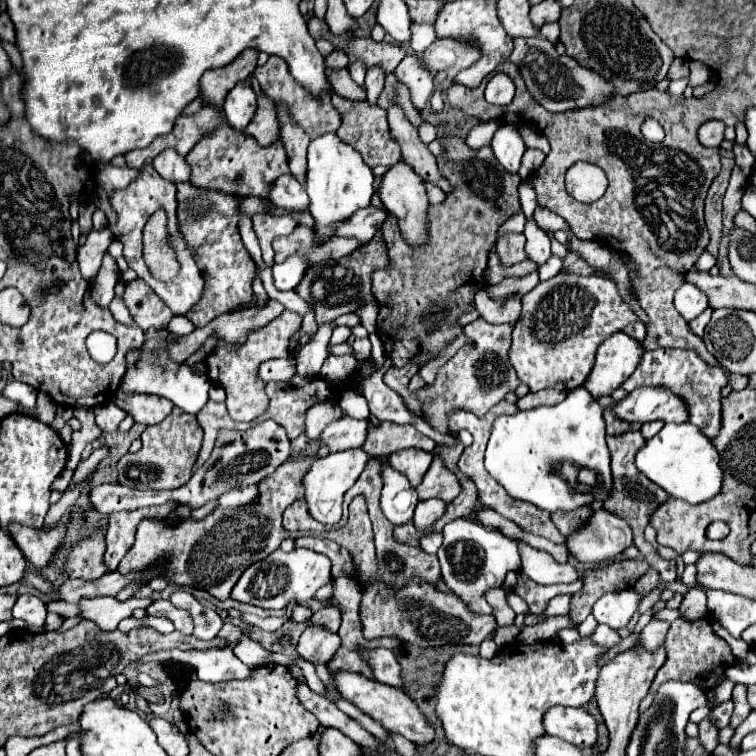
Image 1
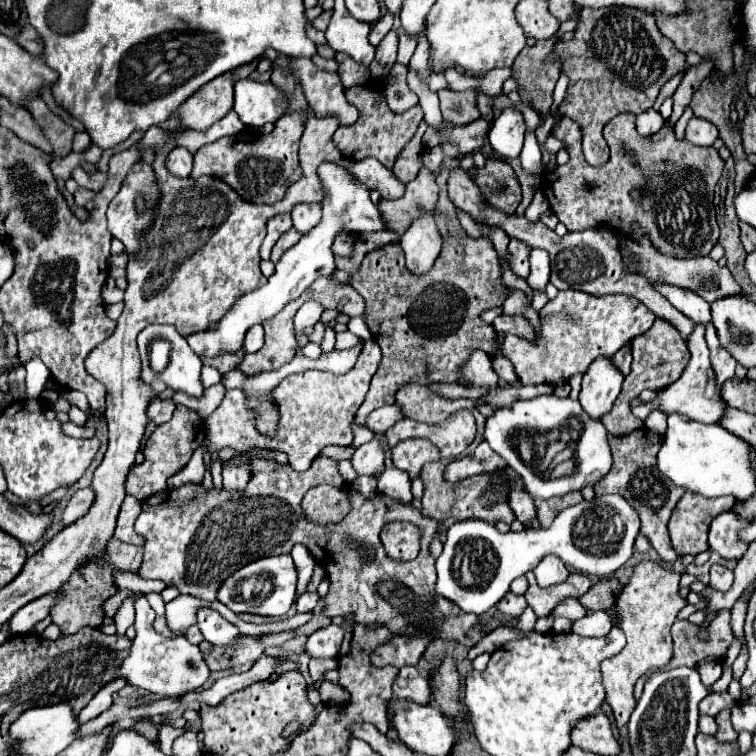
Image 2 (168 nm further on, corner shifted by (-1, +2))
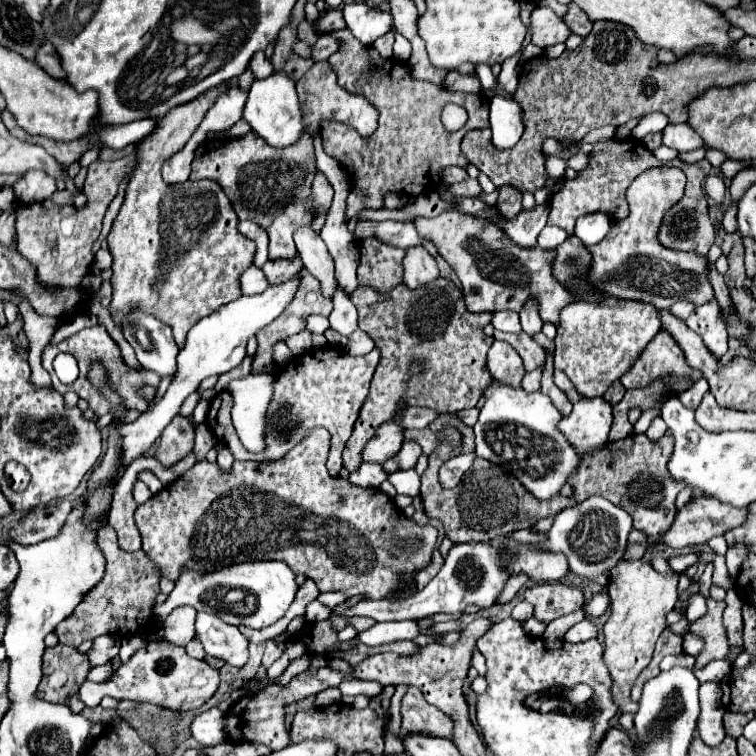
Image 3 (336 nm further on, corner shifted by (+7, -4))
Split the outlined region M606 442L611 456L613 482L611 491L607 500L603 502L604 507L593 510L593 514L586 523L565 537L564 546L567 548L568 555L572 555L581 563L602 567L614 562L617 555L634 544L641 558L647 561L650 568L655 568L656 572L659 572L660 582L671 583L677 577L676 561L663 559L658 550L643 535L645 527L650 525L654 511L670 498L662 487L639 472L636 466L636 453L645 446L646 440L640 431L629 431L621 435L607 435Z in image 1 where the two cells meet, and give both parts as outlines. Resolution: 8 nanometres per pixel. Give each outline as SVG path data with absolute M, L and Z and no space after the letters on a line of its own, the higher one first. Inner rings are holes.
M629 431L622 433L621 435L607 435L607 446L611 456L611 470L612 470L612 488L607 497L607 500L603 502L605 509L616 513L620 518L624 519L624 522L631 527L633 544L637 546L637 550L640 552L641 558L647 561L650 568L655 568L656 572L659 572L660 582L664 584L671 583L676 580L676 561L666 561L658 553L658 550L653 547L649 541L645 538L643 531L645 527L650 525L652 514L656 509L659 509L663 502L667 502L670 495L666 493L662 487L653 483L647 476L639 472L635 463L636 453L642 449L646 440L640 431Z
M608 509L593 510L593 514L581 525L565 537L564 546L567 548L568 555L572 555L577 561L594 565L596 567L606 566L615 561L615 557L621 554L633 544L631 527L624 522L616 513L611 513Z

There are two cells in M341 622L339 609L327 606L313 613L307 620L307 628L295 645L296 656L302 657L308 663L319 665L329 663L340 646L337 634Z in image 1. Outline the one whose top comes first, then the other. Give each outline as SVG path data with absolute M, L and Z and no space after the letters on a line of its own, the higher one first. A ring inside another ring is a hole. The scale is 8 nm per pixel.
M327 606L317 613L313 613L307 620L308 626L320 626L328 631L337 632L341 622L341 613L339 609Z
M307 626L298 642L293 647L296 656L316 666L329 663L339 649L340 637L337 632L328 631L320 626Z

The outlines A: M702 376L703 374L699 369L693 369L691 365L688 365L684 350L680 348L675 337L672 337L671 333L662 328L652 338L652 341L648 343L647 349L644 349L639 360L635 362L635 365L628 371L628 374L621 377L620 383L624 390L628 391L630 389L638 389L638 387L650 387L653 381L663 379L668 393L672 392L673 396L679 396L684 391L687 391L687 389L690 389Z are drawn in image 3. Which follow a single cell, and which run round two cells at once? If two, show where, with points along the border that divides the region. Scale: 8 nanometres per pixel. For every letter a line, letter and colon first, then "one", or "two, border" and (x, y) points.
A: one

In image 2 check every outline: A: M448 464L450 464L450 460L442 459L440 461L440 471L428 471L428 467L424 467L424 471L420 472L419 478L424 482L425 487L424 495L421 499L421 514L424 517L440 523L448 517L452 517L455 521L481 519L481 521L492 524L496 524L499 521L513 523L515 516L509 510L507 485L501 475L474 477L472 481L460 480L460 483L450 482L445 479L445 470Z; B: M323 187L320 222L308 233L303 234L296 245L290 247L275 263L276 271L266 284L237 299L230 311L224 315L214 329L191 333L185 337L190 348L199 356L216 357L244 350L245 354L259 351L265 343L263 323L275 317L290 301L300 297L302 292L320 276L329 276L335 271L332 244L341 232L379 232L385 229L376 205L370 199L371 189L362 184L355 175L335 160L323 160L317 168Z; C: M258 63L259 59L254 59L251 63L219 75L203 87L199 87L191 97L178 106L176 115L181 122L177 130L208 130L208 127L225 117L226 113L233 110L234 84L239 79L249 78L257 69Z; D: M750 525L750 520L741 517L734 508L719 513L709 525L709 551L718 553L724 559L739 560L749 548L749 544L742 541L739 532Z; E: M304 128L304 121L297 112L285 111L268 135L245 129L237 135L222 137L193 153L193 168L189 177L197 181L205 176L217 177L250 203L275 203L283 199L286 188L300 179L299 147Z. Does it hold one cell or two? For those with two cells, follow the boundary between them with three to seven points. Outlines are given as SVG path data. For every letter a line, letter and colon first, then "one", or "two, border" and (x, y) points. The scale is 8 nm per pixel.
A: one
B: two, border (262, 324), (255, 323), (244, 334), (241, 349)
C: one
D: one
E: one

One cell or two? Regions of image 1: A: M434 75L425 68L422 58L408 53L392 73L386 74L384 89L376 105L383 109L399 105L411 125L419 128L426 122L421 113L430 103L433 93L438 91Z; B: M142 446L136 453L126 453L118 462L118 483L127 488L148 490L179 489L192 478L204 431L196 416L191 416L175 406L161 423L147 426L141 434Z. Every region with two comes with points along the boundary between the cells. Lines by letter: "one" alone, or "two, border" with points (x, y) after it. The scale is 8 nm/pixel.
A: two, border (393, 72), (409, 90), (412, 105), (420, 114)
B: one

